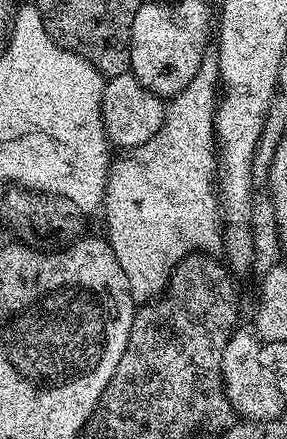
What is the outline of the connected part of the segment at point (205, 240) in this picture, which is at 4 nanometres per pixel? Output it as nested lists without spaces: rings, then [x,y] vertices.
[[[205,57],[202,68],[182,92],[178,92],[176,97],[167,103],[164,112],[164,123],[162,128],[146,140],[146,144],[138,144],[132,150],[125,150],[119,156],[113,157],[112,165],[108,168],[108,179],[106,180],[106,192],[104,193],[104,204],[102,215],[104,214],[104,226],[108,229],[106,241],[108,246],[118,256],[118,264],[122,264],[122,272],[126,272],[126,280],[132,289],[132,297],[137,303],[143,304],[159,295],[168,285],[168,280],[172,276],[176,265],[187,256],[197,252],[216,252],[222,246],[222,218],[218,213],[218,194],[214,189],[214,175],[218,170],[218,143],[216,140],[216,108],[218,105],[218,83],[220,80],[220,69],[215,57]]]

